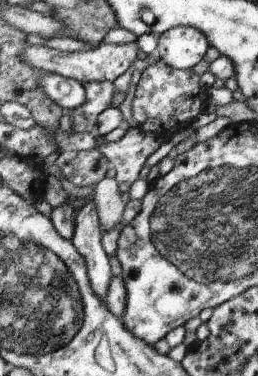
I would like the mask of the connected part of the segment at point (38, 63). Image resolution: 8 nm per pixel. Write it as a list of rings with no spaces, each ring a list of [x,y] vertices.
[[[137,42],[132,44],[101,44],[91,49],[83,49],[79,52],[61,52],[45,48],[44,46],[28,46],[20,58],[23,63],[30,64],[36,70],[44,70],[46,73],[55,73],[77,82],[103,82],[116,81],[128,68],[133,66],[138,54]]]

